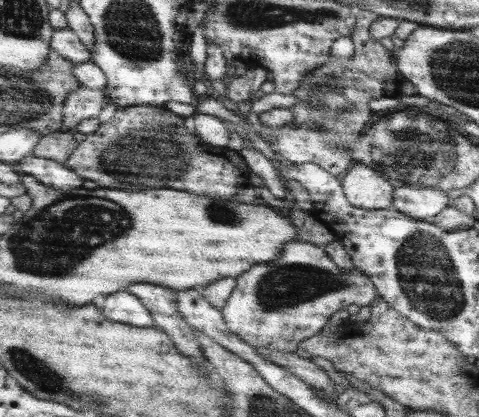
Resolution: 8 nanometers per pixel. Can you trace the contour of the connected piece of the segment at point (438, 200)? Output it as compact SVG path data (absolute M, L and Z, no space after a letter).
M398 186L392 190L391 207L409 218L430 221L437 212L450 206L450 198L441 189Z

